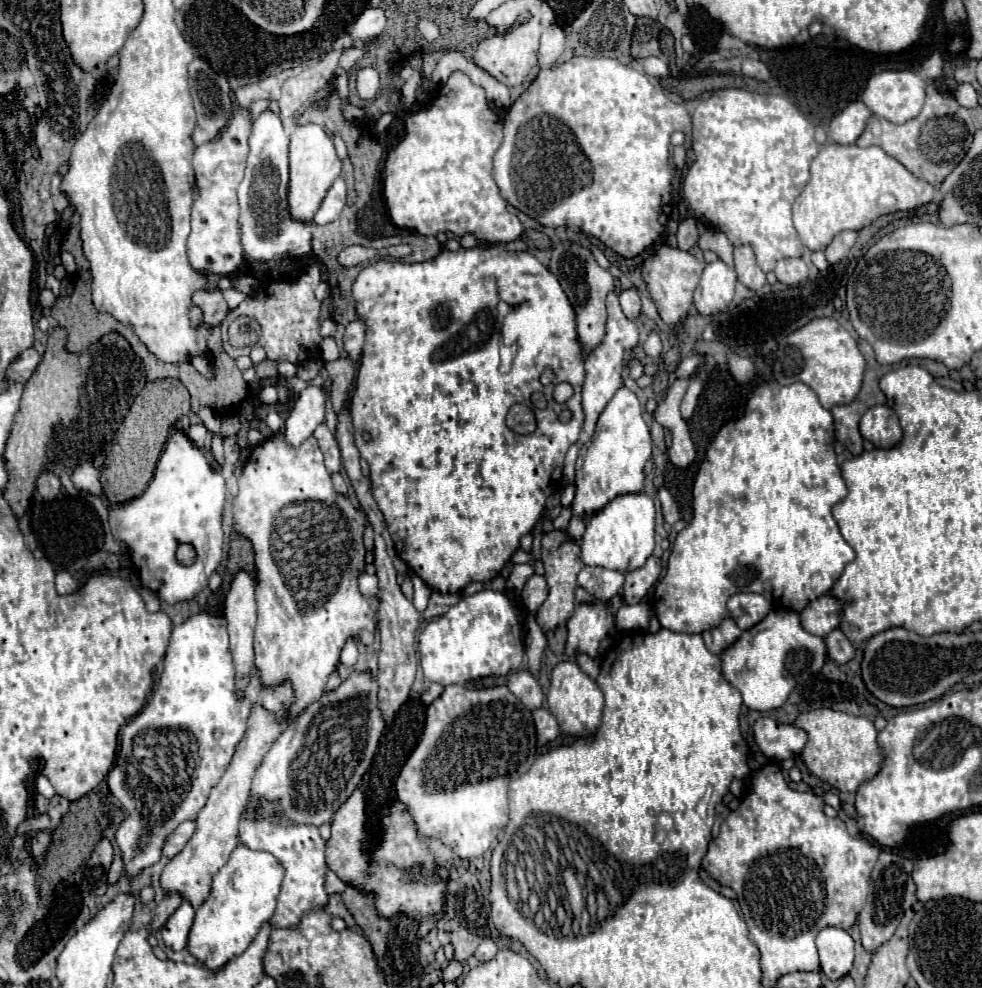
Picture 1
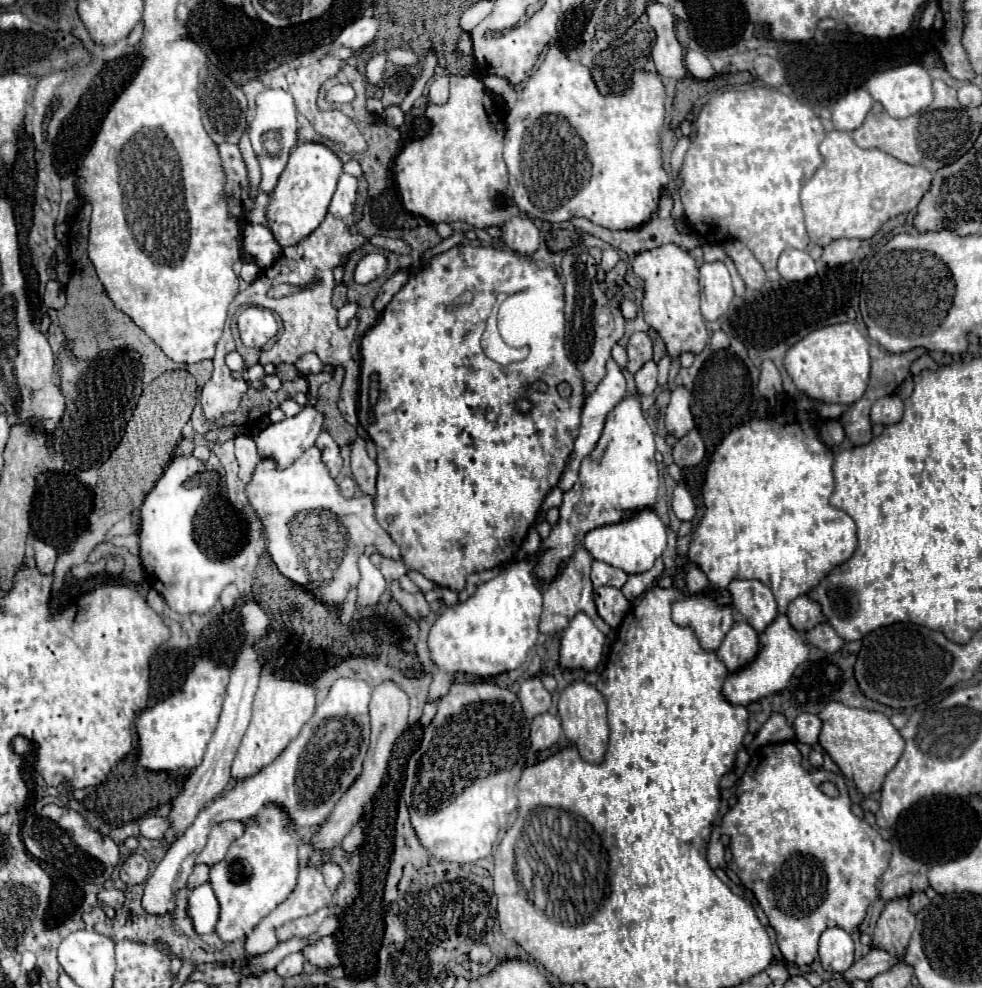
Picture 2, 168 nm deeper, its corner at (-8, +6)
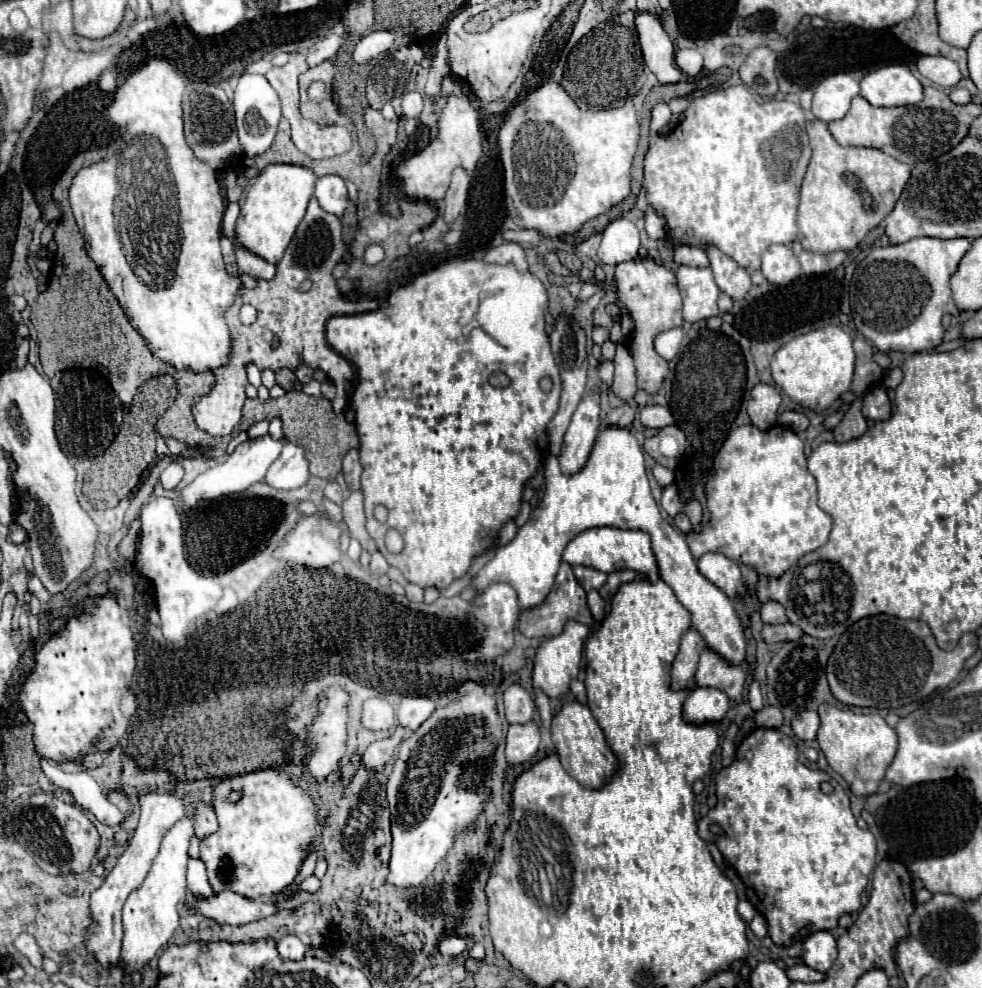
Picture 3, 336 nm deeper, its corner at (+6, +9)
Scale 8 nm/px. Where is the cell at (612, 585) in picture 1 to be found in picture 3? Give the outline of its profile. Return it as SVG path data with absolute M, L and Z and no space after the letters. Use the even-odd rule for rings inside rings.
M574 566L574 574L580 582L580 586L590 592L590 590L598 590L604 582L606 582L606 574L594 568L586 568L586 566Z

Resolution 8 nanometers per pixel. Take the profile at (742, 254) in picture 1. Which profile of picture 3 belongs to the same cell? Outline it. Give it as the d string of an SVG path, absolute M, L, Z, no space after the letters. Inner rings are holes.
M710 248L708 258L720 292L728 294L734 300L744 298L752 286L750 274L742 266L738 266L730 256L722 254L718 248Z

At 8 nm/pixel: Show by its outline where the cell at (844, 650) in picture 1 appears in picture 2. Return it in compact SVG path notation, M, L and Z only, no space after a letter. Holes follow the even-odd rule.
M820 623L814 629L806 631L806 639L808 639L810 645L814 645L818 649L824 649L828 653L836 653L844 647L844 639L828 623Z

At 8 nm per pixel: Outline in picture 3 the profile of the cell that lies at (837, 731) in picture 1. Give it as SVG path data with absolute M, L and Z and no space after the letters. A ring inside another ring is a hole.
M830 704L818 708L822 726L818 730L818 744L830 764L850 786L856 796L870 796L878 790L888 766L892 764L898 748L896 730L886 724L880 714L854 714L834 708Z

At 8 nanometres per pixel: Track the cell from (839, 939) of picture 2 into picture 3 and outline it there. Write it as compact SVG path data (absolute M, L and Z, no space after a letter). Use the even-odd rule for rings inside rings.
M812 932L802 942L802 960L818 972L828 972L838 956L836 940L830 932Z

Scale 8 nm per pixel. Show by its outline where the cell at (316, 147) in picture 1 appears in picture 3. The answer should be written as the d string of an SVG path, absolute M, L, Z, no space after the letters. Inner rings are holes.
M270 164L268 168L264 168L246 194L246 202L236 220L234 246L242 246L248 252L264 258L266 262L276 264L290 244L298 222L304 218L308 200L314 194L316 180L318 178L314 176L314 172L304 166Z

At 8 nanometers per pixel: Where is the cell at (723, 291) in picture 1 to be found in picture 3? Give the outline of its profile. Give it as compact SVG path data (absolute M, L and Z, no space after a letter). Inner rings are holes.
M680 266L676 272L678 290L684 300L682 316L686 322L700 322L718 316L718 296L720 290L714 282L710 268Z

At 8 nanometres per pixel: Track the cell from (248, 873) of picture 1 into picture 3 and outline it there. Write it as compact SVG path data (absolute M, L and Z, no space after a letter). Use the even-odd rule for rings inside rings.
M258 770L258 772L248 772L242 776L222 780L212 788L212 800L214 800L214 812L220 828L200 842L200 858L206 862L208 878L216 892L232 890L246 898L276 896L296 880L302 868L302 862L308 856L308 846L320 844L322 840L320 826L326 822L326 816L318 812L316 796L308 792L304 786L300 786L298 778L288 776L280 770ZM230 790L244 792L238 804L226 802L226 796L230 794Z

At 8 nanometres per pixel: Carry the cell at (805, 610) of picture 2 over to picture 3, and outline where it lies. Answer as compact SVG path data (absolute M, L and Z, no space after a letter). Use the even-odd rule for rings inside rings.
M766 602L760 608L760 618L764 624L782 624L788 622L786 612L782 610L782 606L778 602Z

